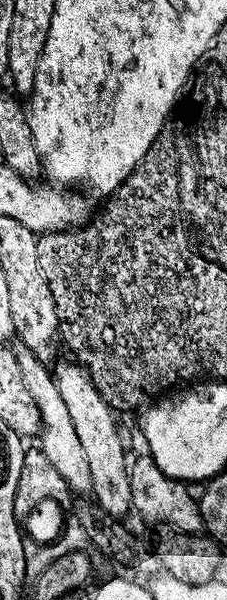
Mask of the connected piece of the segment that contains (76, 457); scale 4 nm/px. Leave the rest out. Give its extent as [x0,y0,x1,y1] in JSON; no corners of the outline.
[16,345,92,493]

